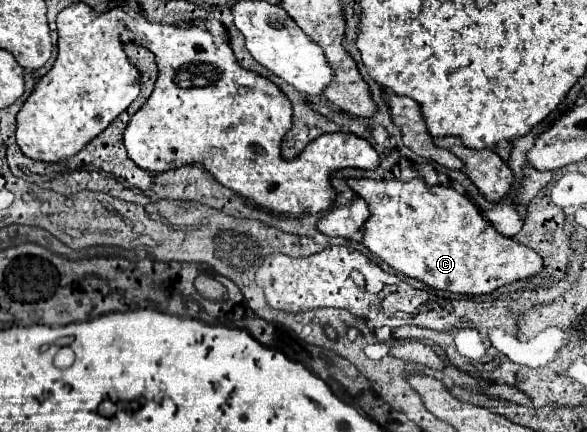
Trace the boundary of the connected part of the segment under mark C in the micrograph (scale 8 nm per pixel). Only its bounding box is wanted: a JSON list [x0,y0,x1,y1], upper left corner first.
[348,179,542,295]

